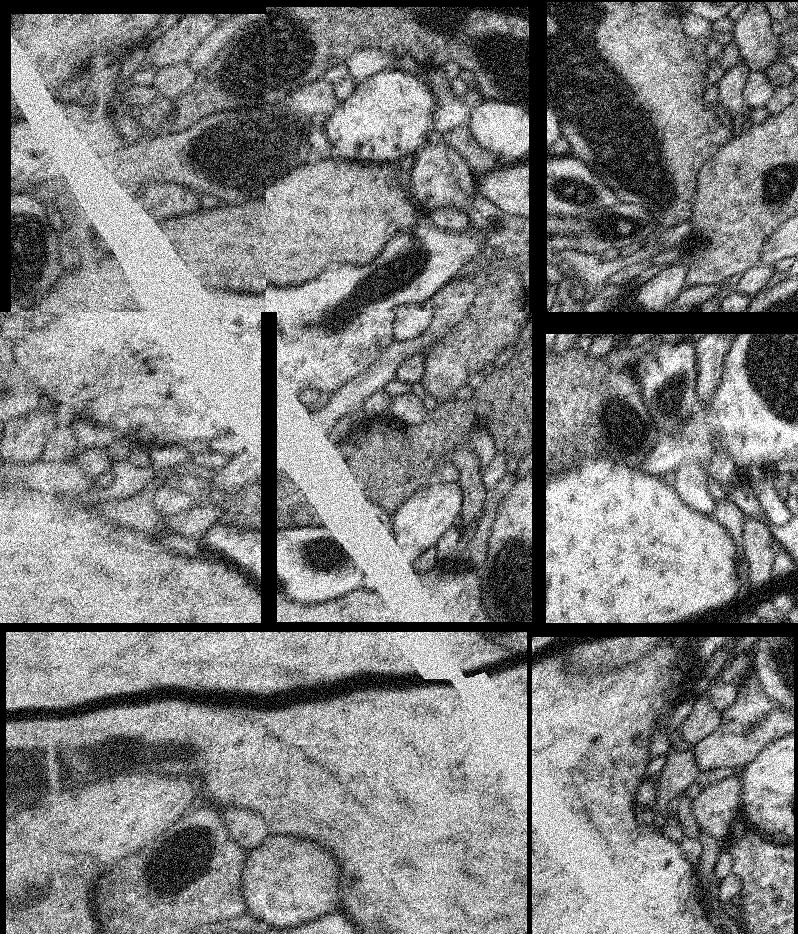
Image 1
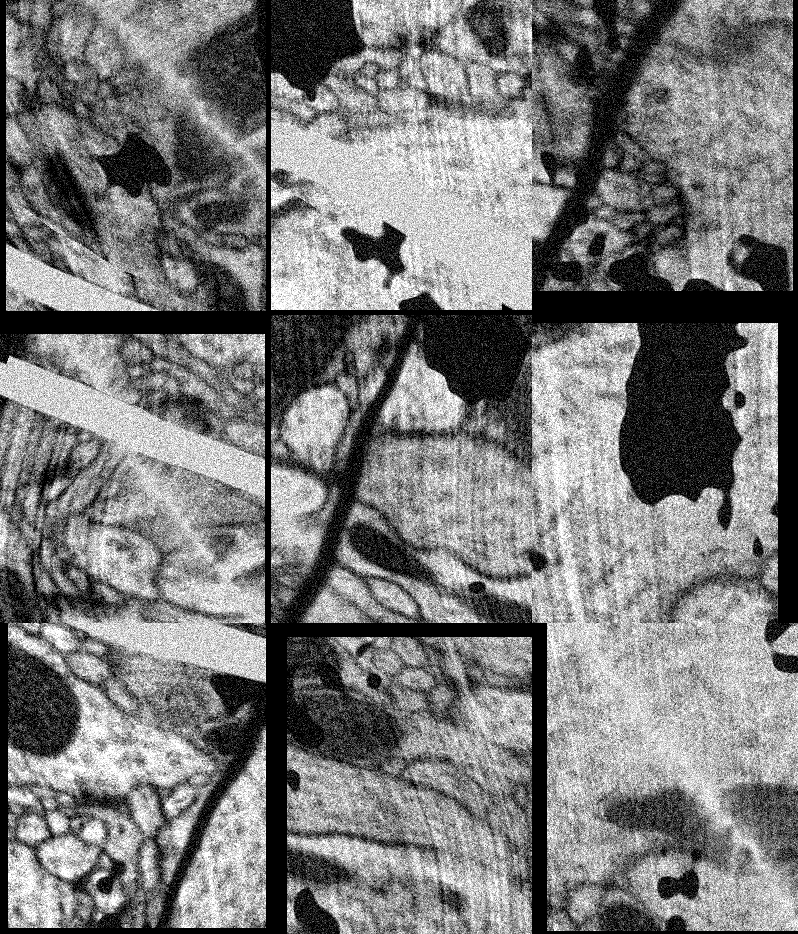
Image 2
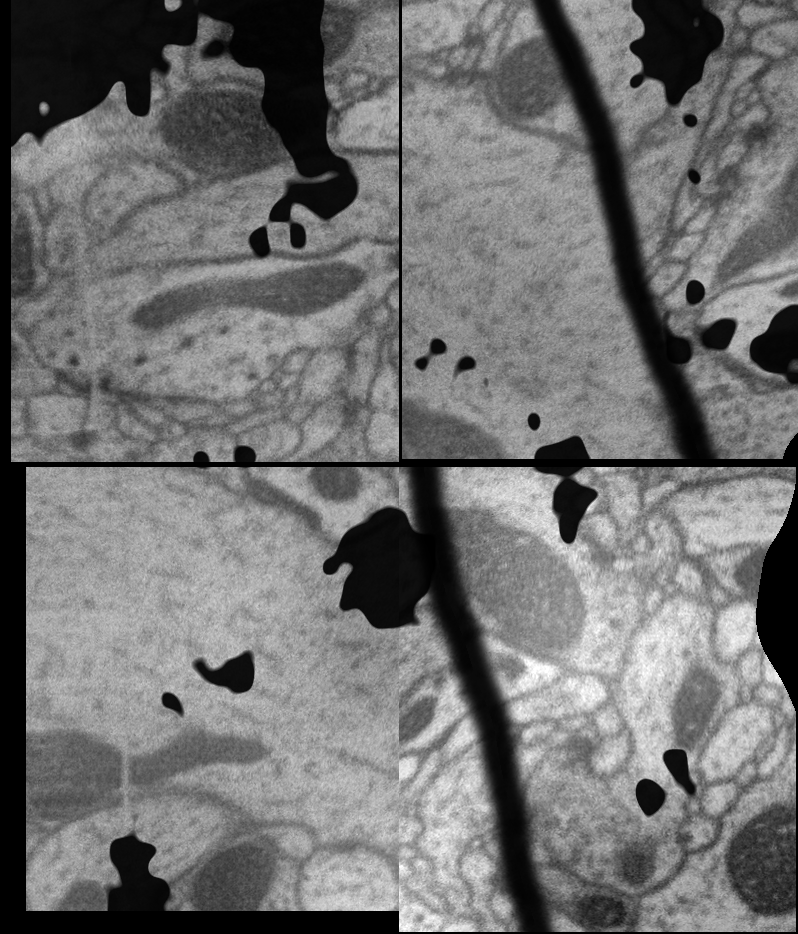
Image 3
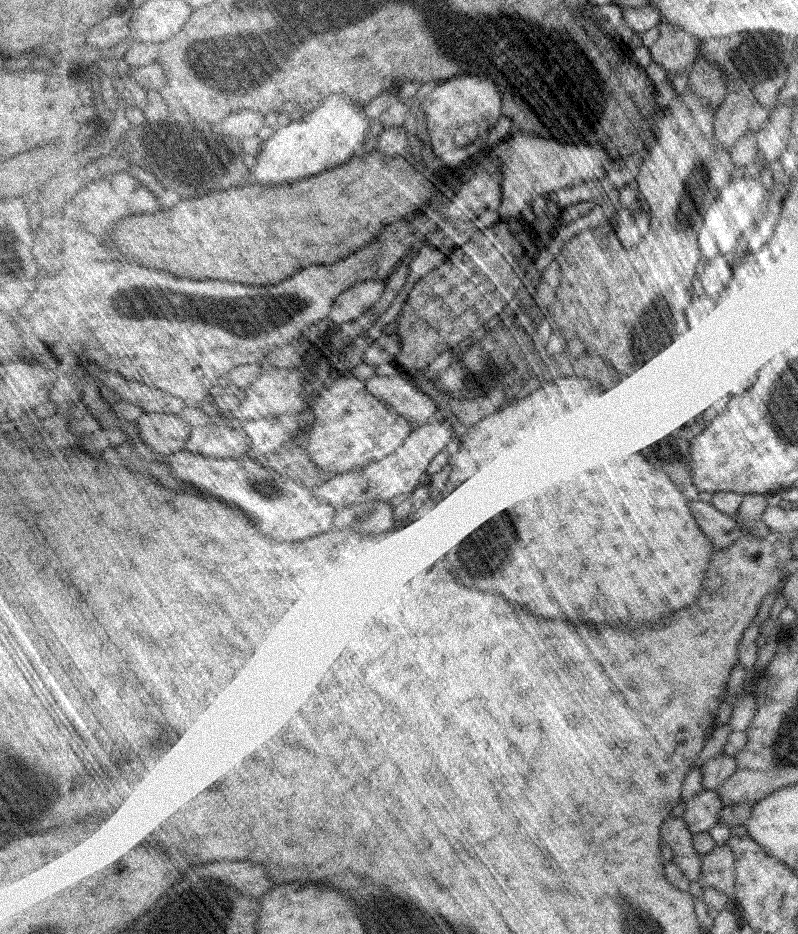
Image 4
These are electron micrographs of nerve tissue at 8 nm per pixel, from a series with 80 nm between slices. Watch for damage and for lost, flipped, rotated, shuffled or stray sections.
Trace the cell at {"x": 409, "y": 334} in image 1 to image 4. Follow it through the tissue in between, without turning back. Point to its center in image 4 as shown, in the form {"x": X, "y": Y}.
{"x": 359, "y": 300}

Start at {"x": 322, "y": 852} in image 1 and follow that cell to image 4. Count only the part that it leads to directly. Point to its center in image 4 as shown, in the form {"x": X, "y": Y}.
{"x": 301, "y": 926}

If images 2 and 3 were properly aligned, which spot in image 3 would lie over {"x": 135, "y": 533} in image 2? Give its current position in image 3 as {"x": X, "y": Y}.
{"x": 411, "y": 0}

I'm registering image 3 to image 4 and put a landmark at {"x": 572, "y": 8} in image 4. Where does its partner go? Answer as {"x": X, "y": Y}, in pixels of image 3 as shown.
{"x": 545, "y": 515}

